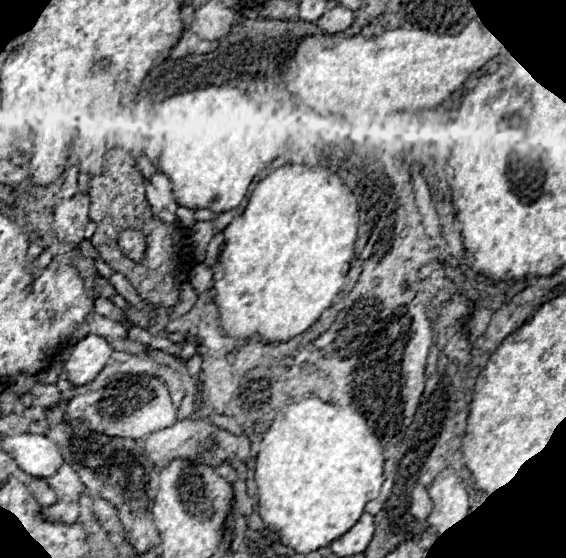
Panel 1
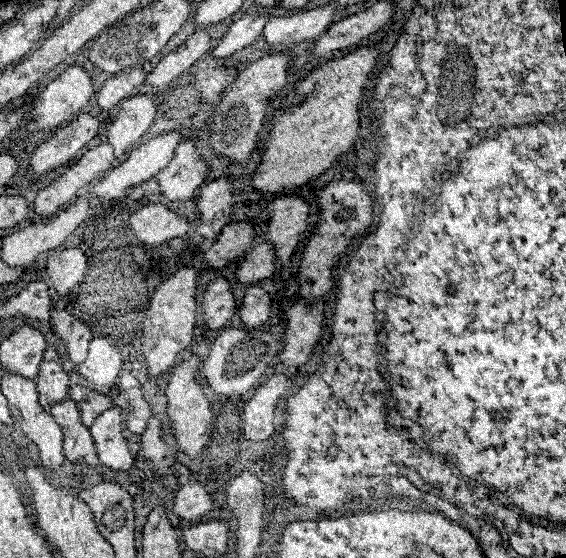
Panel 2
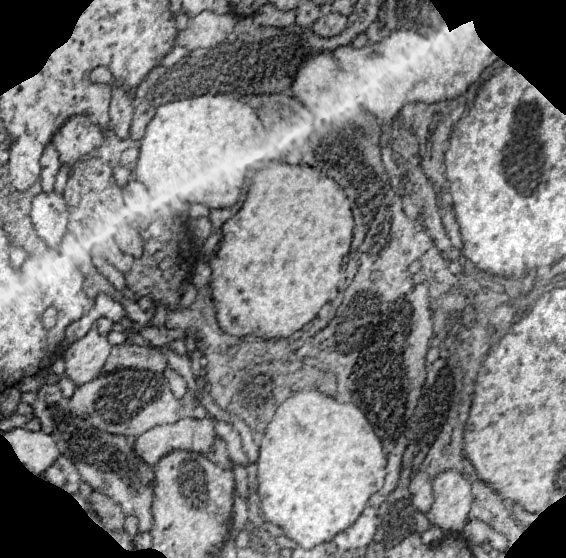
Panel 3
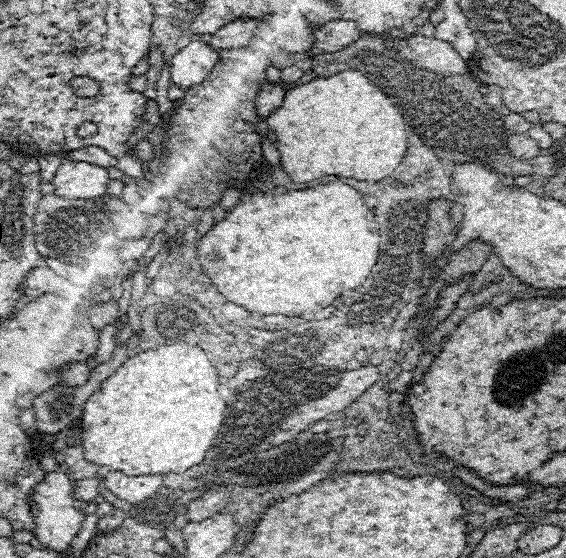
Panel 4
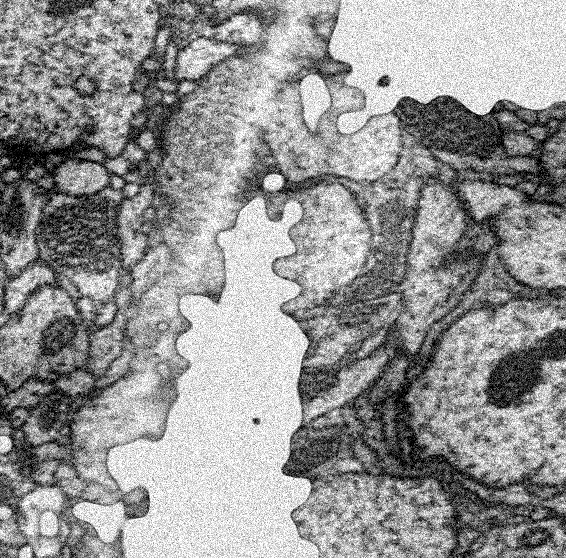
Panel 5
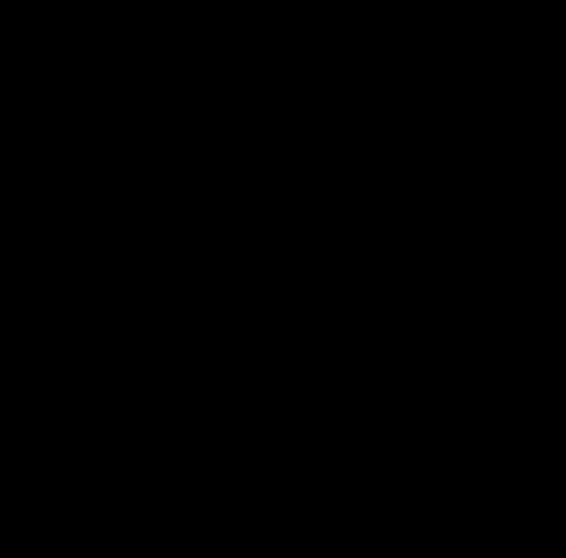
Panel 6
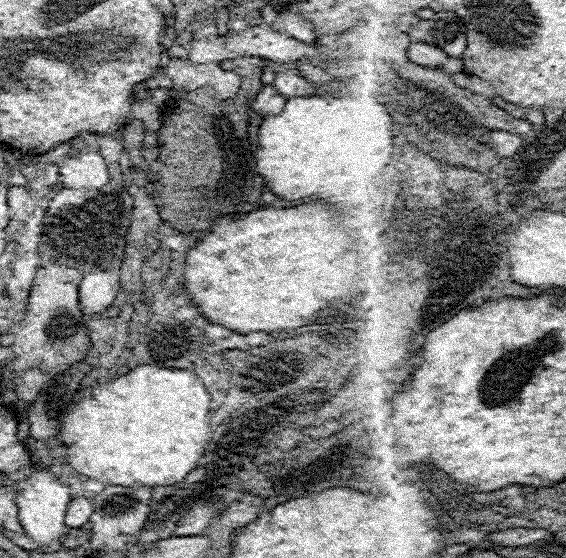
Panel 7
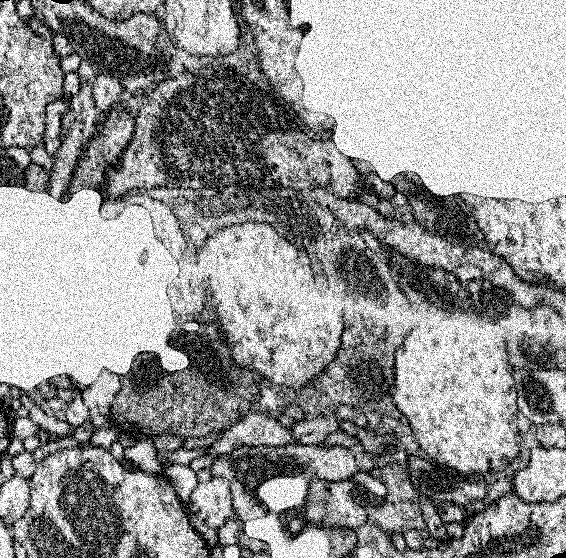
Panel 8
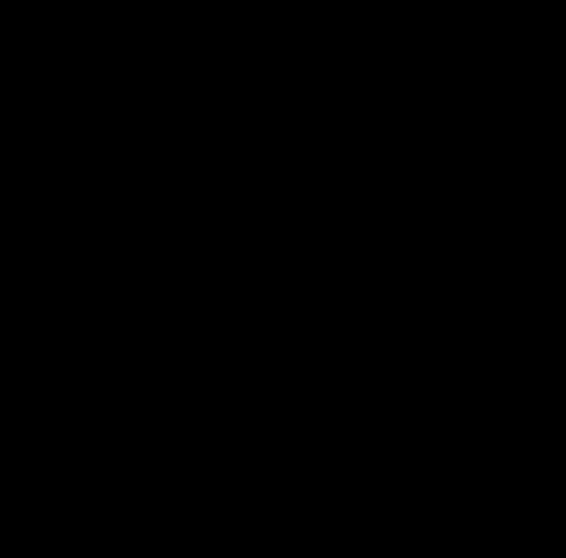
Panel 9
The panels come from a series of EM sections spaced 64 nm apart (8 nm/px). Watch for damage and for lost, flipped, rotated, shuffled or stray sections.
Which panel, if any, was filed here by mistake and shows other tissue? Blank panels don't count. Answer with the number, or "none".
2

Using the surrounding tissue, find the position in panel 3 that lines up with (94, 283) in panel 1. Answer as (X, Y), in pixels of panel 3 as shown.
(94, 280)

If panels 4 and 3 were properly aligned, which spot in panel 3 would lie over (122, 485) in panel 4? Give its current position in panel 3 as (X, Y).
(350, 539)

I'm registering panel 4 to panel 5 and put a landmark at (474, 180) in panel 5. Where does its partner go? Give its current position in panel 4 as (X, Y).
(477, 181)

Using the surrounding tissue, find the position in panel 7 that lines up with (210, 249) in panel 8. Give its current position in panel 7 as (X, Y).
(327, 232)

